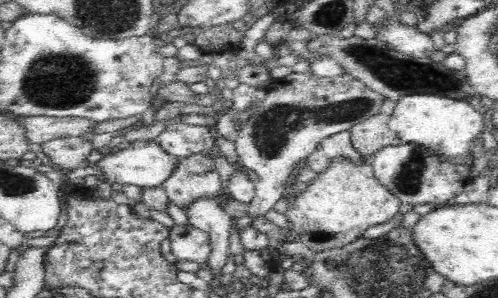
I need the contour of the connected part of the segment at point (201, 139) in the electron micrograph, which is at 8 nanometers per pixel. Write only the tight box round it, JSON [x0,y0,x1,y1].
[155,122,215,159]

